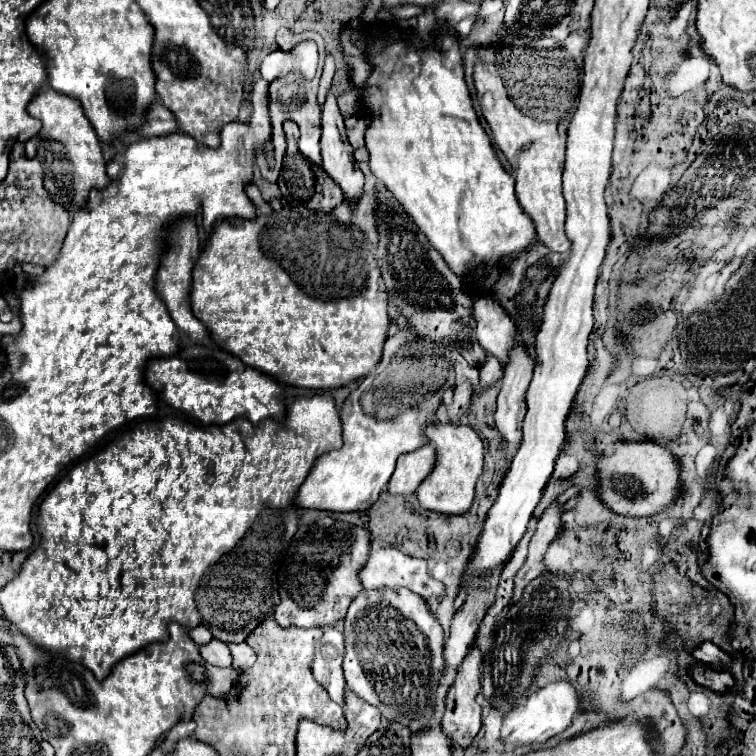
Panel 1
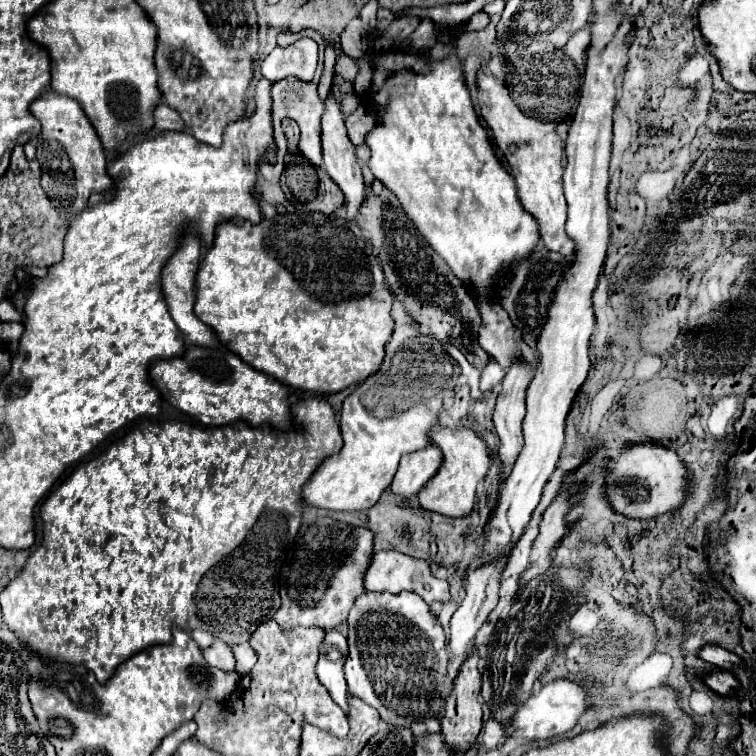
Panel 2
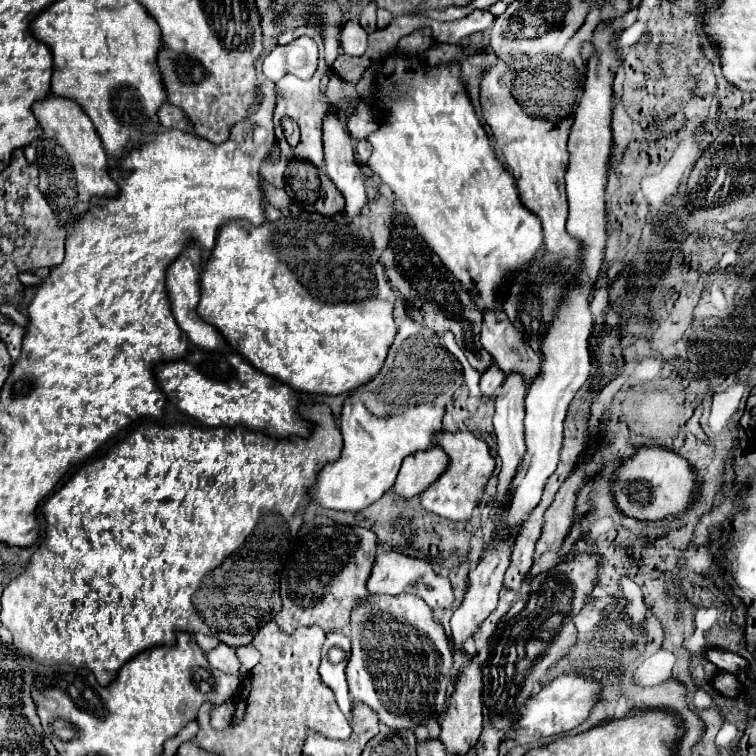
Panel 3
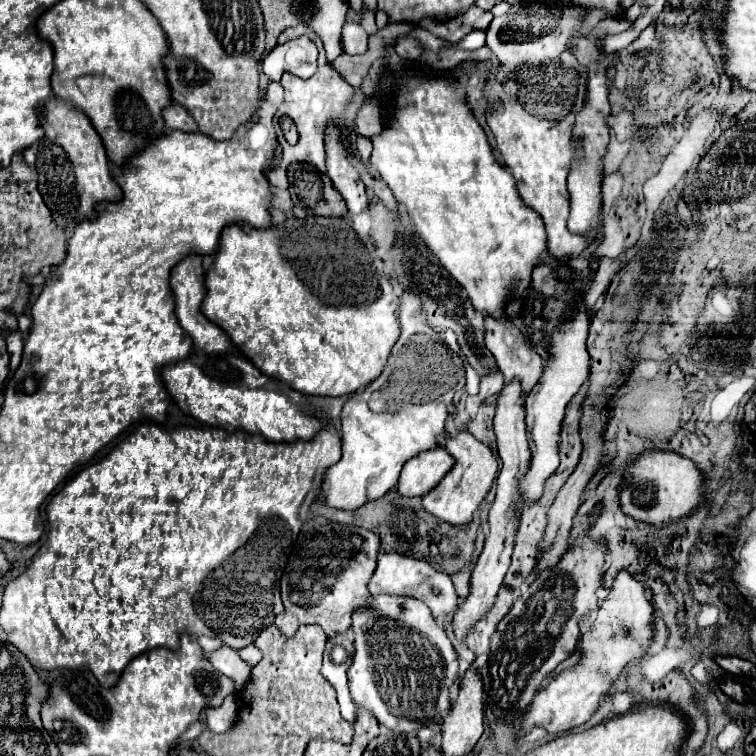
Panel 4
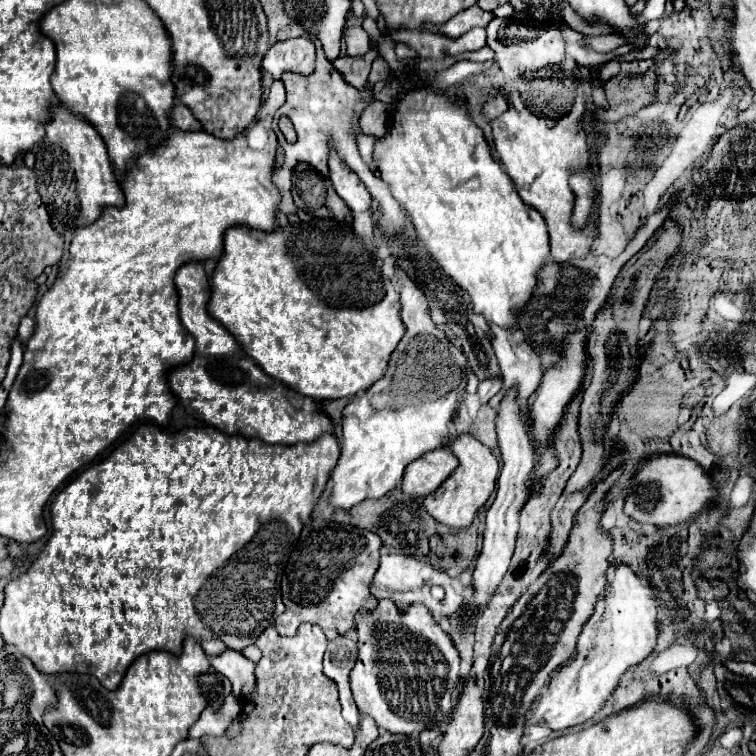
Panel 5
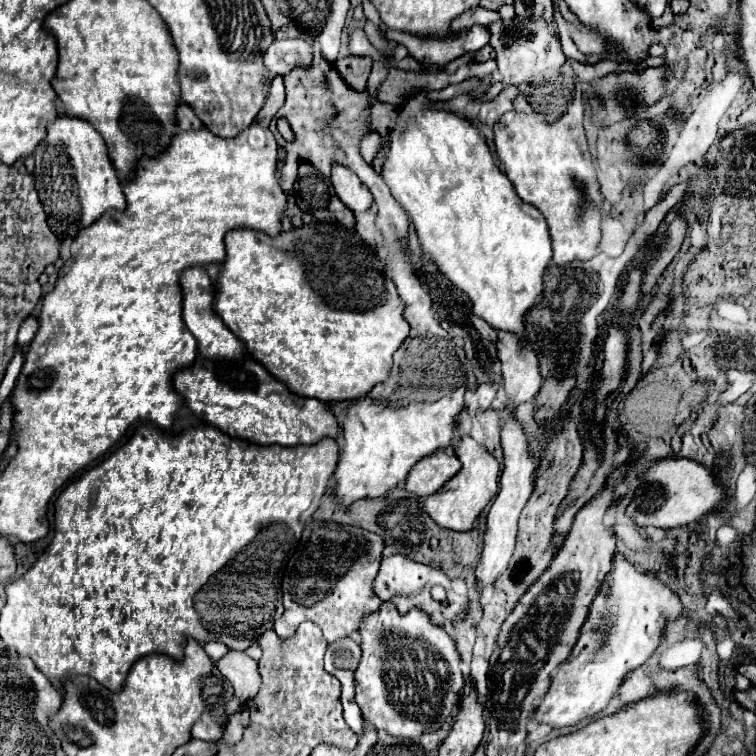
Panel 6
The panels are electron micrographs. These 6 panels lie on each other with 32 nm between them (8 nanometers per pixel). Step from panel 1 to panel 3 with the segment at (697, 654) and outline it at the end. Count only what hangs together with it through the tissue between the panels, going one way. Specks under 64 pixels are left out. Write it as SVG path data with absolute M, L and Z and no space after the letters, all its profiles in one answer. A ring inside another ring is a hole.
M708 650L706 652L706 658L712 664L716 664L720 670L732 672L732 674L738 674L740 670L746 670L748 668L748 662L742 656L732 654L732 652L726 652L726 650Z

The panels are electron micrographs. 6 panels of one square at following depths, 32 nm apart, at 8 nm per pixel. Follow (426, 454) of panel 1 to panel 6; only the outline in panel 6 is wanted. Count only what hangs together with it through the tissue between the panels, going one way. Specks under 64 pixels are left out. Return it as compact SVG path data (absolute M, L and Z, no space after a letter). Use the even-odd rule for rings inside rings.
M438 450L432 456L426 456L416 464L406 480L406 490L410 494L416 494L420 498L426 498L434 492L438 492L444 482L448 482L452 476L460 472L460 460L454 452Z

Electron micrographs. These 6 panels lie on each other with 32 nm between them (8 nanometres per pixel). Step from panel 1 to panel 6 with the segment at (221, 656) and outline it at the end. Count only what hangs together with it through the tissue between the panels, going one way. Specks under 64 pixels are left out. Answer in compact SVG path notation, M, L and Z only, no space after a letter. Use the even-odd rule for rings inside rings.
M228 652L222 660L216 662L216 666L232 682L240 704L256 698L262 680L258 672L258 662L254 658L250 658L246 652Z

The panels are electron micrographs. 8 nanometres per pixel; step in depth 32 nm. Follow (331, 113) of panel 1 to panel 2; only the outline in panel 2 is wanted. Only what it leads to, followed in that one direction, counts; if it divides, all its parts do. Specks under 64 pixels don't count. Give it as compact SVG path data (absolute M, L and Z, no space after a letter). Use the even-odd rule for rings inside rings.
M328 98L326 102L326 112L322 116L322 152L324 152L324 172L338 184L338 188L344 192L346 196L346 210L348 210L348 218L352 220L356 216L356 212L360 210L360 206L366 202L366 186L364 186L364 176L362 170L356 162L356 154L354 154L354 144L348 138L348 130L344 126L344 114L338 108L338 104Z

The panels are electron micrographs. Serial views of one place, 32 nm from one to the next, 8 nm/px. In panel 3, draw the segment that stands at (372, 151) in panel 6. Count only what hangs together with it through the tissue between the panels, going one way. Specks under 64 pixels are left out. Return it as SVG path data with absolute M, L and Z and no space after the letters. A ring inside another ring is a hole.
M366 139L359 141L355 150L357 161L360 163L367 163L371 156L371 152L372 146Z

